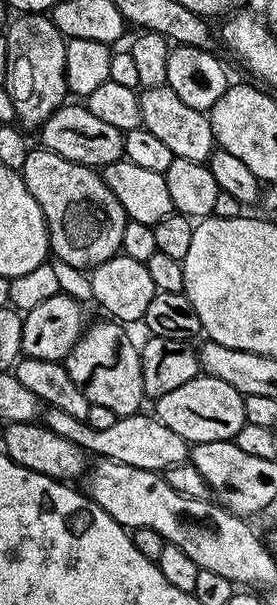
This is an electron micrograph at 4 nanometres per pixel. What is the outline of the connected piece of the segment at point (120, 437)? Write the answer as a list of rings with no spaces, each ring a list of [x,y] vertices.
[[[48,407],[43,410],[42,424],[54,431],[54,435],[62,435],[62,439],[70,439],[70,443],[78,443],[89,455],[105,461],[117,461],[126,463],[126,467],[138,467],[139,469],[149,469],[151,473],[166,471],[175,465],[181,465],[183,461],[189,460],[190,445],[182,439],[182,435],[177,435],[175,431],[170,431],[155,416],[146,415],[147,412],[132,413],[129,417],[117,417],[109,429],[94,431],[85,421],[74,419],[74,415],[66,415],[66,411]]]

